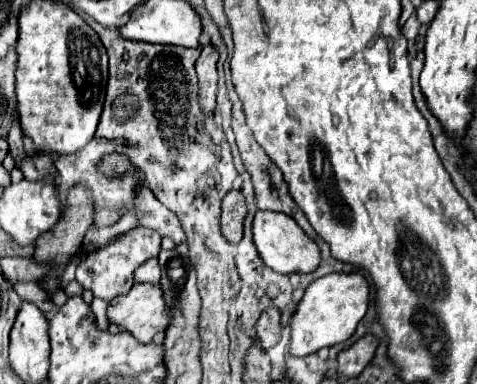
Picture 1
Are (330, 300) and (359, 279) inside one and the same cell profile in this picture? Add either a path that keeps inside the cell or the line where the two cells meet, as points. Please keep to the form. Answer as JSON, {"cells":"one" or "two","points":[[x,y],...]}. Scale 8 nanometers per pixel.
{"cells":"one","points":[[333,304],[337,289]]}

